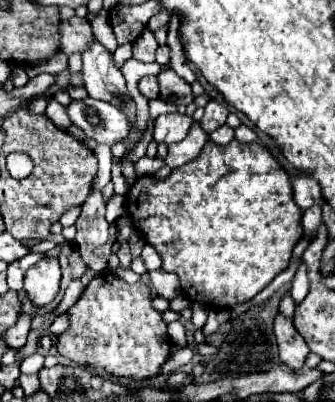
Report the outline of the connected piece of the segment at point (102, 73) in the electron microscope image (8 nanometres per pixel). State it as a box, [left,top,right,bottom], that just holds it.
[81,41,145,159]

